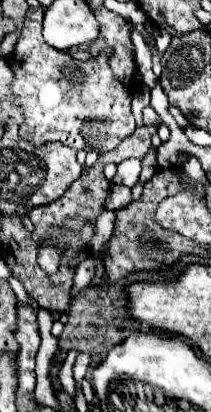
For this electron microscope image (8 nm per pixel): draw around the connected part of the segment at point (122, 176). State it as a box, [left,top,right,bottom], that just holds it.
[110,159,140,187]

